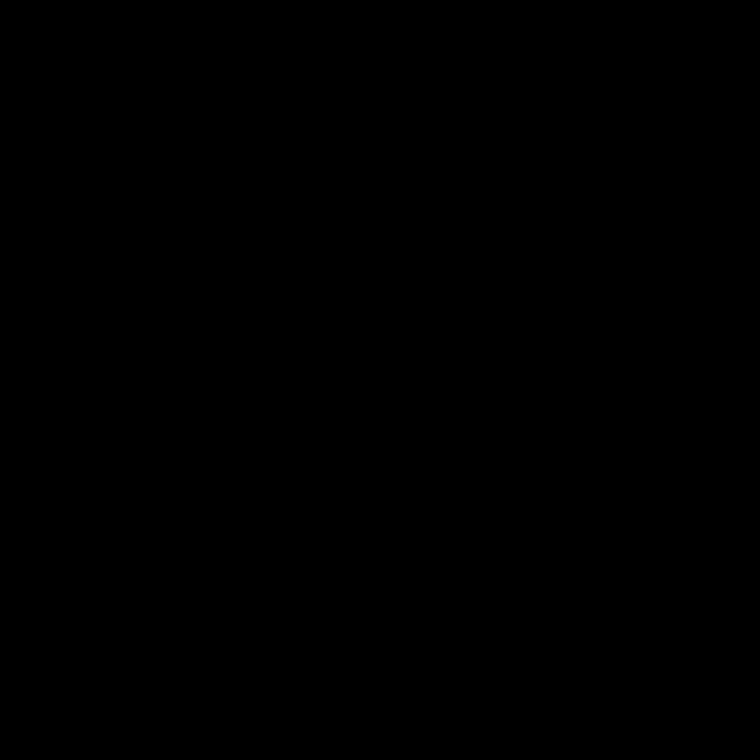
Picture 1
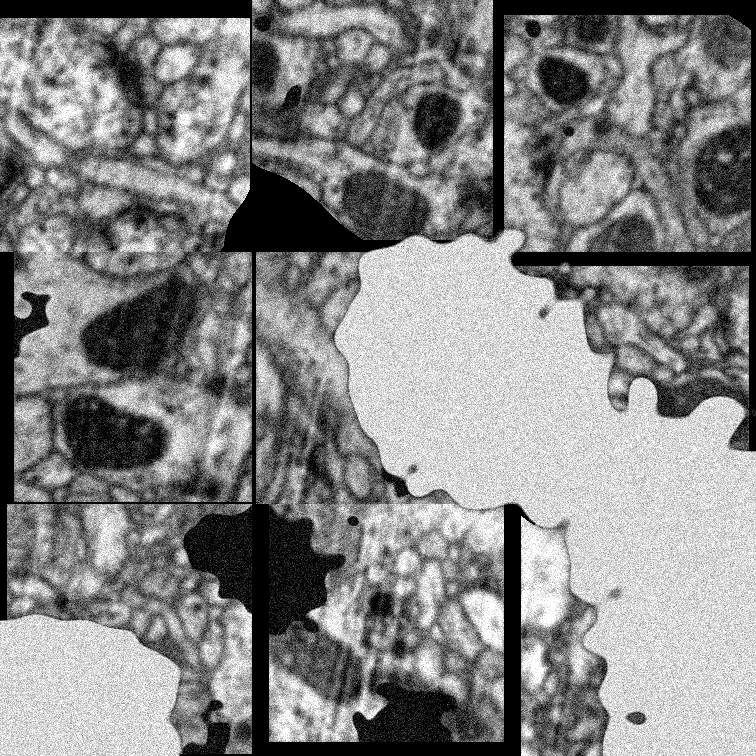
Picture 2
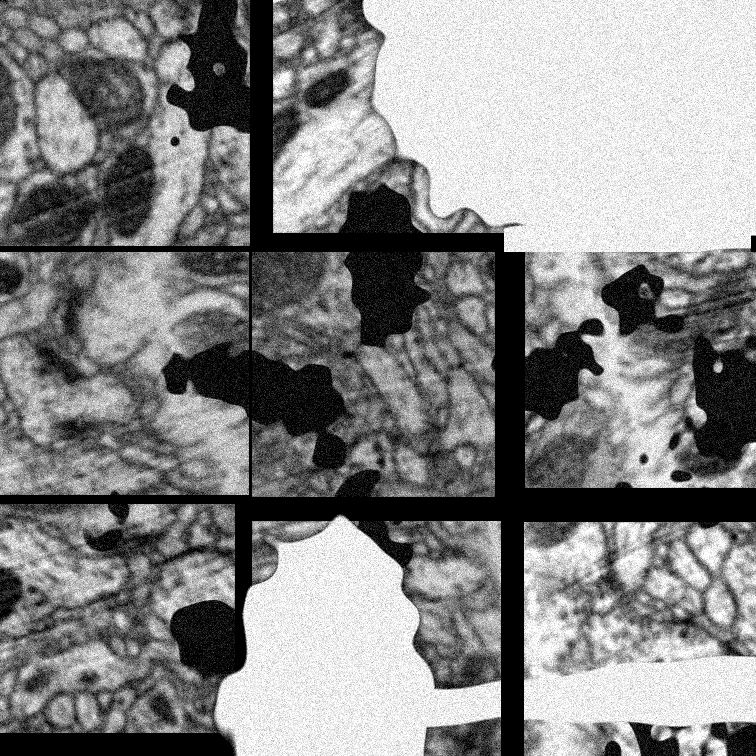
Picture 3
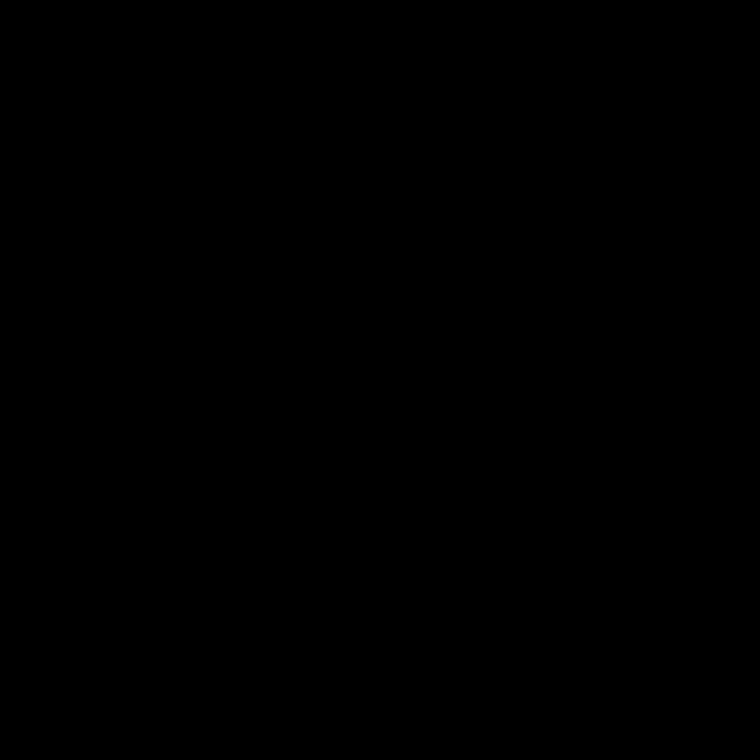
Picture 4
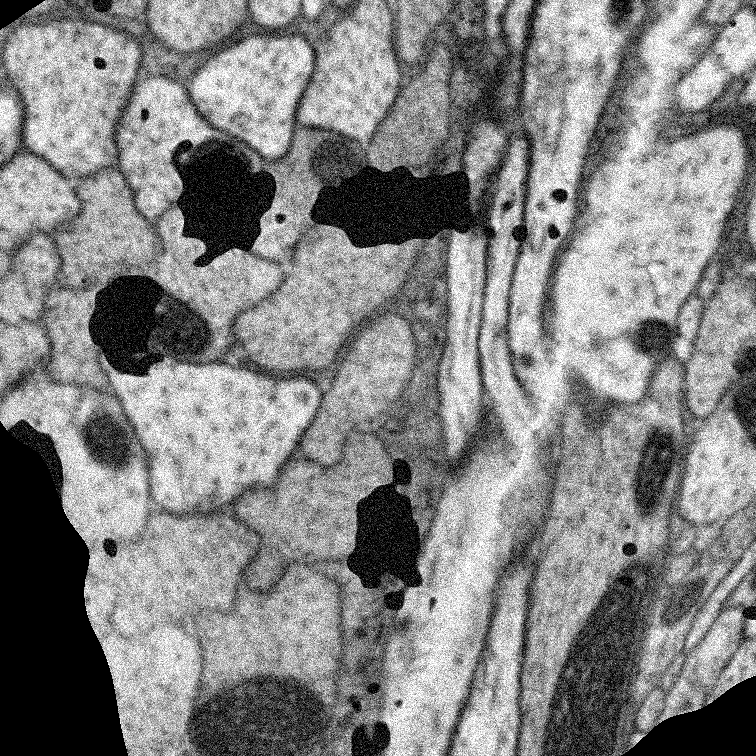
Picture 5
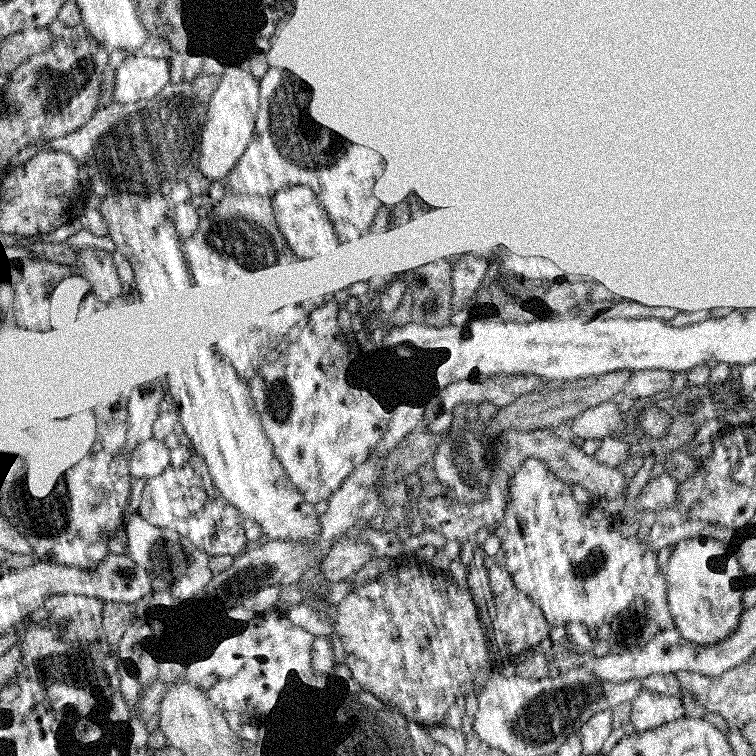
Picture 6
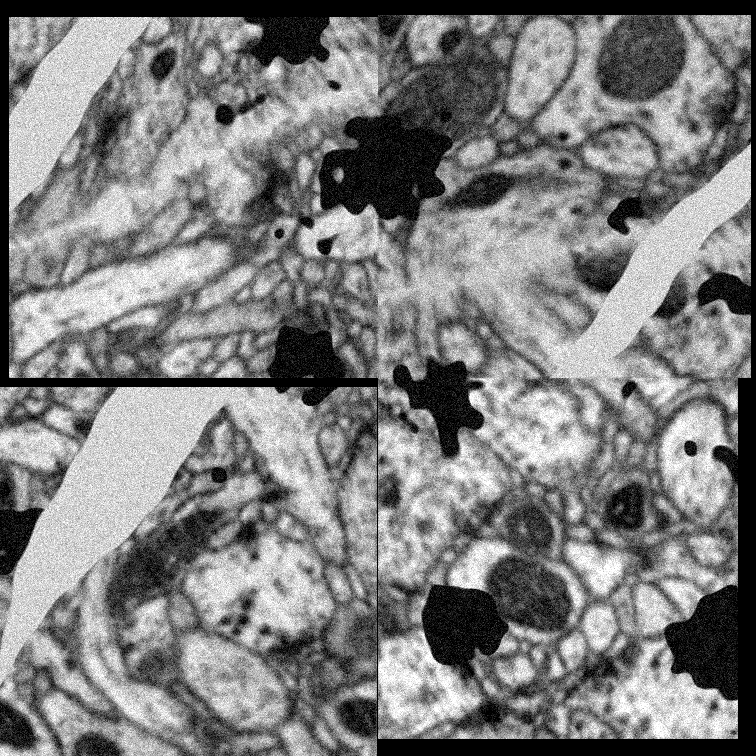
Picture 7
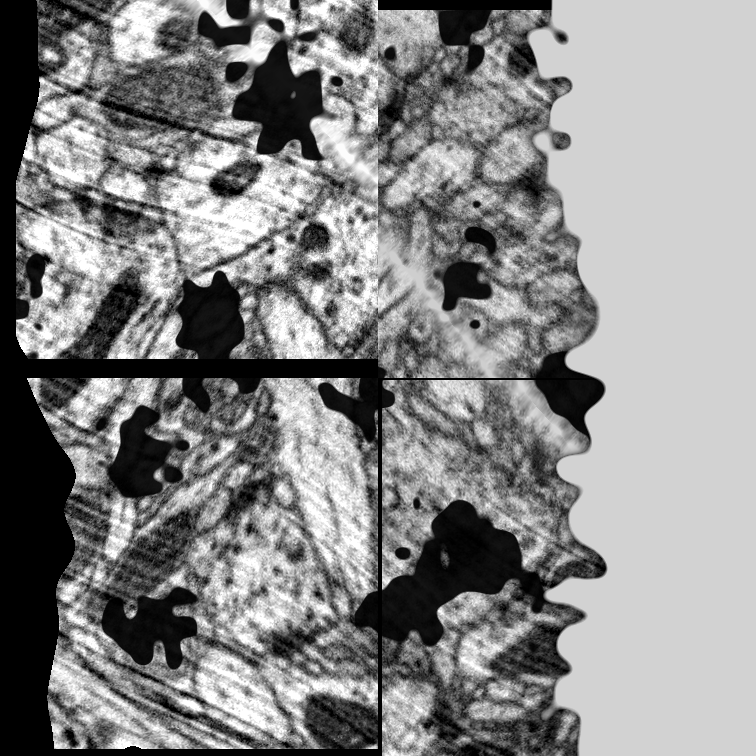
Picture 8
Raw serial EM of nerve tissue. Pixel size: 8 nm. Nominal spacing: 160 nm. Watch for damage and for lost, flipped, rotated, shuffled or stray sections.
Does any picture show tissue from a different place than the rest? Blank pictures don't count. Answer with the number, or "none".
5

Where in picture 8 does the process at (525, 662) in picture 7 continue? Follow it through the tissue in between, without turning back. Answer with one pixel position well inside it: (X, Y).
(484, 711)

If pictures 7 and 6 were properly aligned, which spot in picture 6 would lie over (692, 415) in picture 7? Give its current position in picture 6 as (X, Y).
(693, 527)

